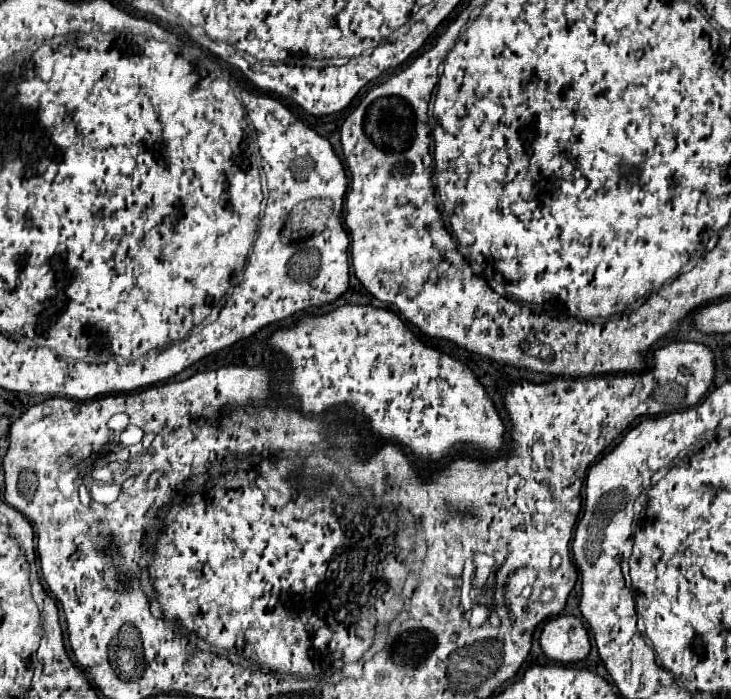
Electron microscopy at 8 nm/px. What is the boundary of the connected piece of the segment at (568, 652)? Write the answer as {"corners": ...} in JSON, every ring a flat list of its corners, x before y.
{"corners":[[558,615,544,624,540,646,550,660,574,664,588,656,590,638,584,624,576,616]]}

